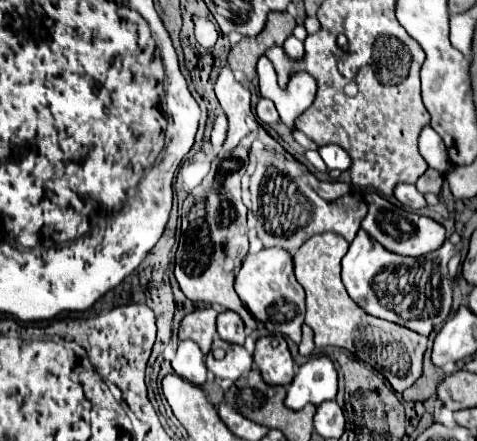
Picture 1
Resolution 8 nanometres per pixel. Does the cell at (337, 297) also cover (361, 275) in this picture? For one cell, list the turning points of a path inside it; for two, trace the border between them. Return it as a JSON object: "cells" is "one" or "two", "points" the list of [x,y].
{"cells":"two","points":[[350,242],[349,250],[342,260],[342,280],[347,293],[356,303],[356,306],[361,307],[365,313],[385,321],[390,321],[391,323]]}

